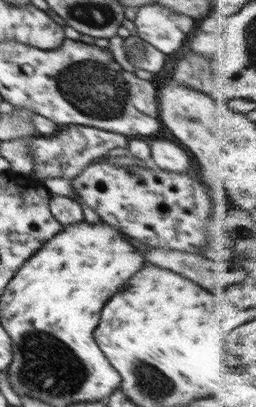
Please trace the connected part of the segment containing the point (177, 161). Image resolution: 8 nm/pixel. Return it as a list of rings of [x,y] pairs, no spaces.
[[[152,140],[149,145],[151,163],[156,168],[170,170],[170,172],[193,171],[194,159],[187,150],[180,148],[178,144],[168,142],[168,140]]]

